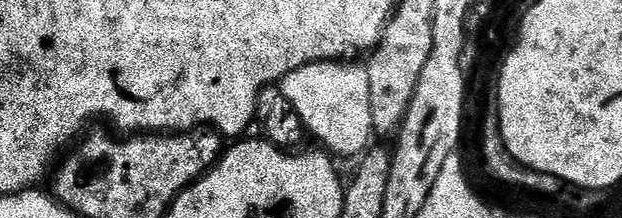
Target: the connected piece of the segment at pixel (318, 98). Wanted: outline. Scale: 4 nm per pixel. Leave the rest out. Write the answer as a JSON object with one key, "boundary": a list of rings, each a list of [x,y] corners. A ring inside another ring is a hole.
{"boundary":[[[353,61],[303,65],[303,69],[287,73],[287,77],[279,84],[283,97],[291,101],[291,109],[299,113],[306,132],[310,136],[314,135],[322,143],[318,144],[334,156],[360,156],[370,146],[369,139],[374,138],[371,125],[371,85],[367,82],[365,67],[357,65]]]}

